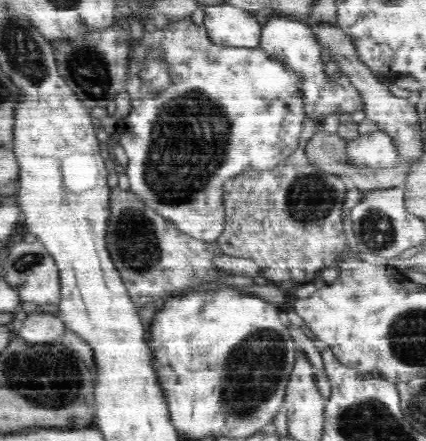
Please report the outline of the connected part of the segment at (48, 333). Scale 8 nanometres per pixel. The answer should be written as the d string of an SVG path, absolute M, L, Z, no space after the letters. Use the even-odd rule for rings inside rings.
M36 311L26 316L16 334L28 343L42 343L60 341L65 331L64 322L56 314Z

